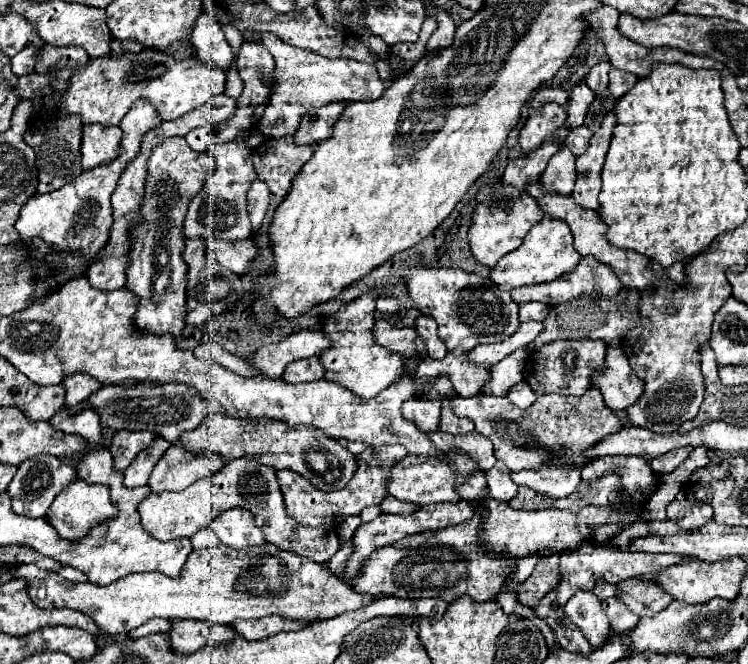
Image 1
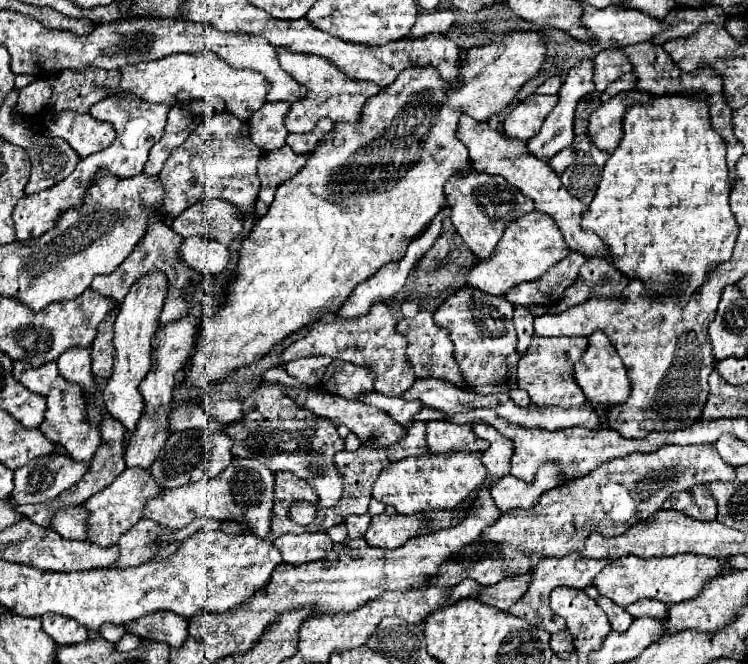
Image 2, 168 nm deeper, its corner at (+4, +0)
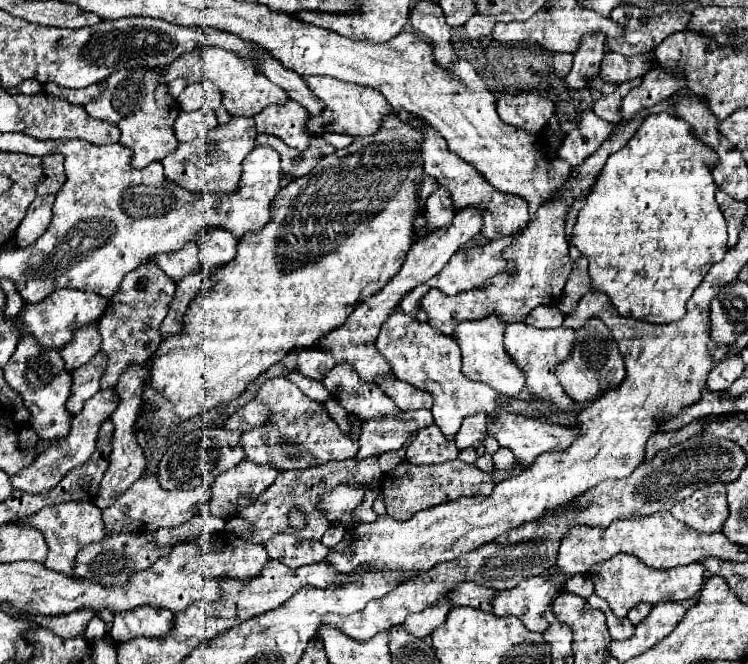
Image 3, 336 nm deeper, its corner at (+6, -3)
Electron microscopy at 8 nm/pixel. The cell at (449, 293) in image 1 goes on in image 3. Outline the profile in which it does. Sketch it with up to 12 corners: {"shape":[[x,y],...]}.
{"shape":[[499,314],[463,320],[453,338],[471,380],[515,396],[525,376]]}

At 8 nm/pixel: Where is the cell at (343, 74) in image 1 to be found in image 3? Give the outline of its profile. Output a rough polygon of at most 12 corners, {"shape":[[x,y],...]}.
{"shape":[[303,76],[325,104],[311,136],[367,136],[393,112],[373,88]]}

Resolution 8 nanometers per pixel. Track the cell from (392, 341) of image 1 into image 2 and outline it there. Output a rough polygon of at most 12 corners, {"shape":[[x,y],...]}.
{"shape":[[377,301],[359,319],[313,323],[281,355],[329,355],[371,369],[399,397],[415,375],[407,341]]}

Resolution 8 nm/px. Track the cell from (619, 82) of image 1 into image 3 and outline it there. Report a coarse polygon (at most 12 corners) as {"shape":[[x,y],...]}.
{"shape":[[641,78],[619,84],[615,92],[599,96],[593,112],[603,120],[617,122],[617,108]]}

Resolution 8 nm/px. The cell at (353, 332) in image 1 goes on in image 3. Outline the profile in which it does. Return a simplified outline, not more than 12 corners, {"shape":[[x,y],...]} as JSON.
{"shape":[[441,186],[425,202],[427,232],[447,228],[455,212]]}

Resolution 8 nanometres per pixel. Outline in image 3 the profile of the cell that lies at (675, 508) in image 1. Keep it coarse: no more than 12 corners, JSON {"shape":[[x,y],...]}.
{"shape":[[713,482],[671,514],[697,532],[719,532],[729,514],[725,484]]}

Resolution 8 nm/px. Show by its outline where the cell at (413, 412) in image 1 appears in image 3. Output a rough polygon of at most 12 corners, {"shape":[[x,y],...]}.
{"shape":[[337,364],[323,386],[363,420],[403,414],[377,384]]}

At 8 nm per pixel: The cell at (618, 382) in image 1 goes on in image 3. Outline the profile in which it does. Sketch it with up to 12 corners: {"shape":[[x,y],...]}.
{"shape":[[589,320],[573,354],[557,368],[565,392],[581,404],[625,378],[609,328]]}

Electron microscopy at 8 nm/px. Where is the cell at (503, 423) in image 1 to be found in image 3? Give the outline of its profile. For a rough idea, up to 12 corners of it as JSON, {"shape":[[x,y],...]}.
{"shape":[[397,378],[381,390],[401,408],[433,408],[431,392]]}

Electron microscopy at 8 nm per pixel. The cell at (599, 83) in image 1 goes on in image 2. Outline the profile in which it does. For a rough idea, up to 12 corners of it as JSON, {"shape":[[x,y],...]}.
{"shape":[[601,51],[595,59],[595,87],[609,83],[631,71],[623,53]]}

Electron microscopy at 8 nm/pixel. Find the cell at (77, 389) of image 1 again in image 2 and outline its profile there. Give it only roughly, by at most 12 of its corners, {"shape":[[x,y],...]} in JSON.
{"shape":[[69,349],[57,361],[59,375],[95,393],[91,351]]}

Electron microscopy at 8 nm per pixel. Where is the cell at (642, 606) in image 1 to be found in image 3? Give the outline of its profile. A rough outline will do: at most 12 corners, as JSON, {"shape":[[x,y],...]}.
{"shape":[[637,604],[627,618],[639,624],[651,612],[651,604]]}

